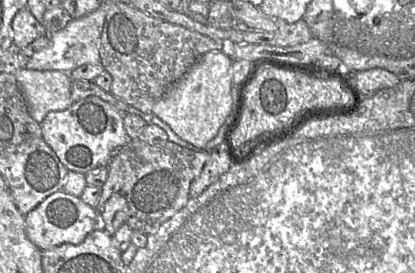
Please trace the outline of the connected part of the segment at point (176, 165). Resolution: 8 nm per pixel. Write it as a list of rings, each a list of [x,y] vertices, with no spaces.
[[[132,139],[117,150],[123,165],[121,193],[128,204],[126,223],[146,235],[155,233],[168,219],[178,213],[190,198],[192,182],[201,174],[209,159],[209,151],[193,151],[170,141],[150,145]]]

